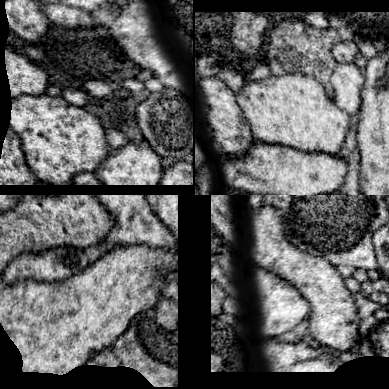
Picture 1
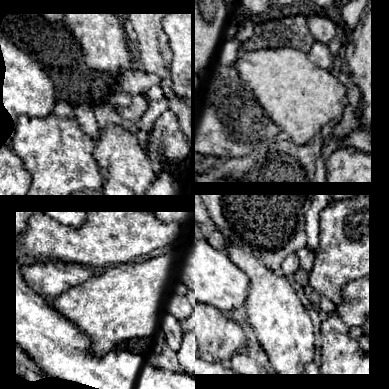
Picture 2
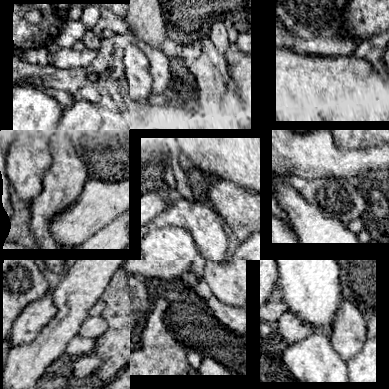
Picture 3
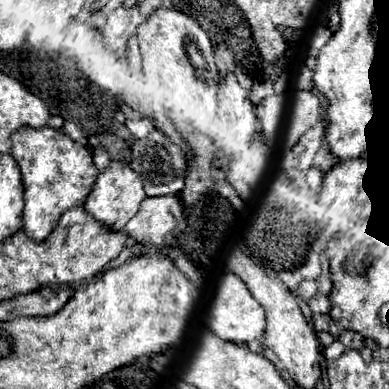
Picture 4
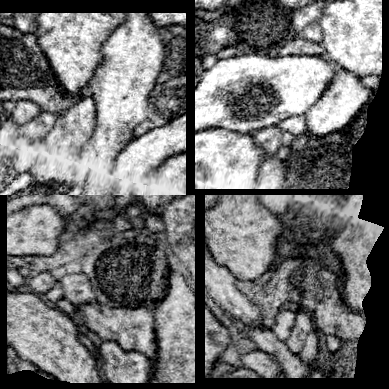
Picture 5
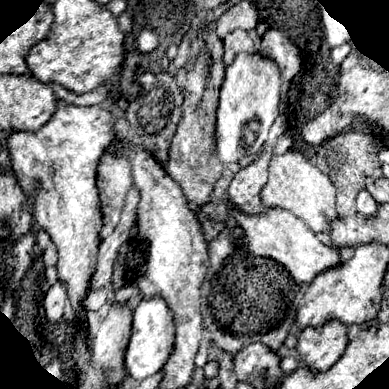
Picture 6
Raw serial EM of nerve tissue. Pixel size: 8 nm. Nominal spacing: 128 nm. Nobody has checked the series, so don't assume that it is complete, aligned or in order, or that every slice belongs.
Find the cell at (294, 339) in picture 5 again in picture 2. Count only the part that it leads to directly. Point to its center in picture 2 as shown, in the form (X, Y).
(325, 29)

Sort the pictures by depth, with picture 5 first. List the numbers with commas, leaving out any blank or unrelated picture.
5, 3, 6, 1, 4, 2

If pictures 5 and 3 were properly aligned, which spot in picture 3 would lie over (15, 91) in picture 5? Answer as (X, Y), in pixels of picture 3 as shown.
(290, 34)

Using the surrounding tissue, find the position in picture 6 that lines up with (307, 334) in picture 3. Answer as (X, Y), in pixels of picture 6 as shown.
(236, 11)

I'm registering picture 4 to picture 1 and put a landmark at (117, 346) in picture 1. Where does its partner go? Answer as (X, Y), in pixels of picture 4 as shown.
(107, 379)

